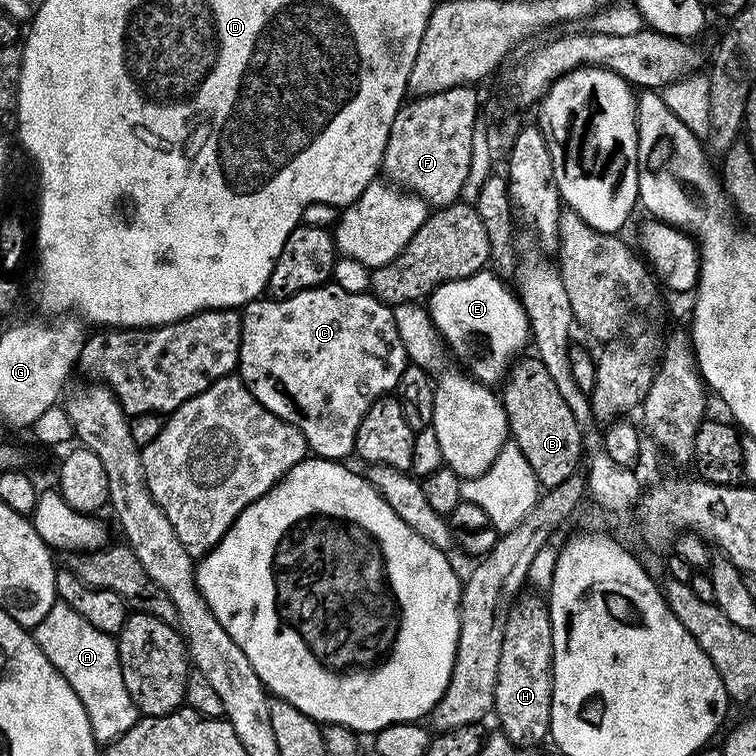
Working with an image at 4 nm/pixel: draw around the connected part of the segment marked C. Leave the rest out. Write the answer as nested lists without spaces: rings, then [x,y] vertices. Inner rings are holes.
[[[325,282],[317,288],[307,288],[301,292],[296,292],[292,296],[282,296],[279,298],[261,298],[252,300],[245,304],[242,309],[242,319],[240,321],[240,357],[238,359],[238,375],[241,382],[248,387],[250,394],[266,406],[278,418],[282,418],[288,424],[293,424],[304,439],[307,440],[309,449],[317,457],[339,461],[343,452],[351,453],[356,446],[356,431],[360,425],[360,418],[365,408],[368,407],[369,397],[364,397],[364,392],[372,391],[372,394],[388,394],[393,391],[402,374],[406,363],[406,353],[402,346],[402,338],[398,338],[398,326],[394,322],[392,308],[385,304],[383,300],[364,292],[351,292],[348,288],[339,288],[333,282]]]

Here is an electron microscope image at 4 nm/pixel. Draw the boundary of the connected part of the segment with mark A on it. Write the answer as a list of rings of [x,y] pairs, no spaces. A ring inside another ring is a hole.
[[[57,602],[50,606],[50,610],[42,618],[42,622],[38,622],[34,635],[42,654],[46,654],[46,658],[50,658],[50,662],[56,667],[58,674],[62,674],[62,678],[66,678],[66,682],[70,682],[74,694],[78,694],[78,698],[90,718],[92,733],[97,742],[114,741],[130,726],[136,724],[138,713],[130,698],[130,690],[126,690],[126,682],[122,682],[122,666],[118,662],[116,641],[109,633],[98,630],[98,626],[90,626],[90,622],[86,622],[86,618],[82,618],[82,614],[78,614],[78,610],[74,610],[69,604]]]

